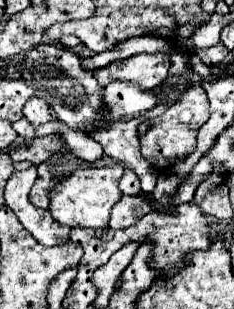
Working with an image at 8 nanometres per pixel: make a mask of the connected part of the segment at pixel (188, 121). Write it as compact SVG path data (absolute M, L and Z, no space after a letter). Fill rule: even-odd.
M200 84L192 86L190 90L186 90L186 94L182 94L182 98L174 106L170 106L170 110L150 120L150 130L140 138L142 156L150 164L160 166L162 170L170 170L170 162L174 162L176 156L184 158L184 154L190 154L196 150L196 132L206 122L208 116L210 112L208 112L206 92L202 90Z

